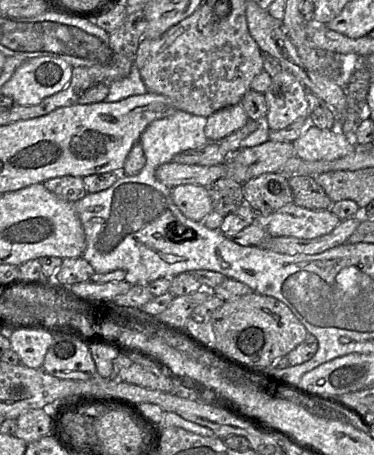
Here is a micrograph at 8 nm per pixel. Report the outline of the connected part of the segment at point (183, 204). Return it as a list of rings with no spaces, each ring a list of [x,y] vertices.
[[[183,184],[171,188],[175,205],[188,218],[202,222],[212,209],[212,201],[206,186]]]

